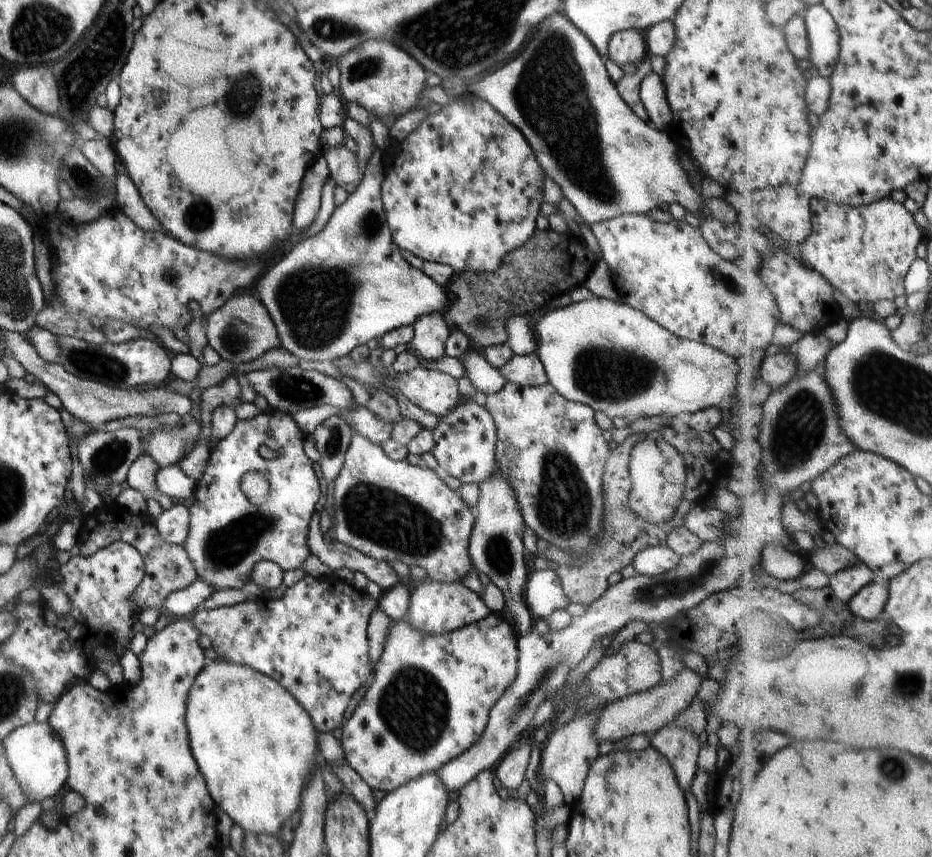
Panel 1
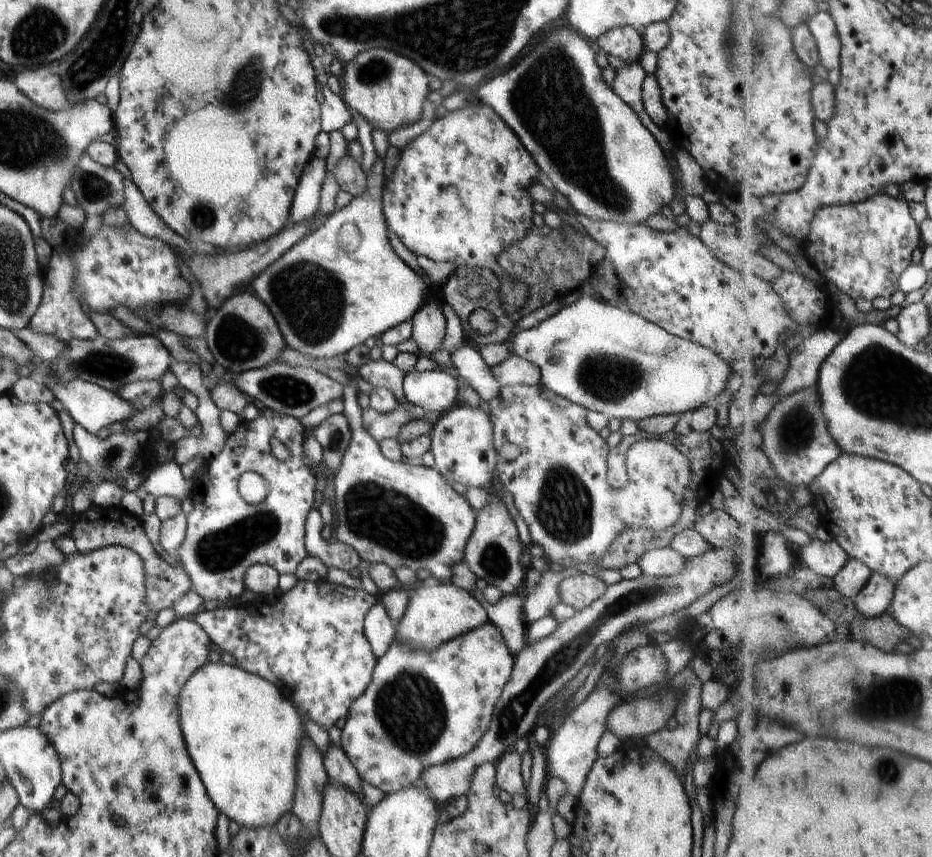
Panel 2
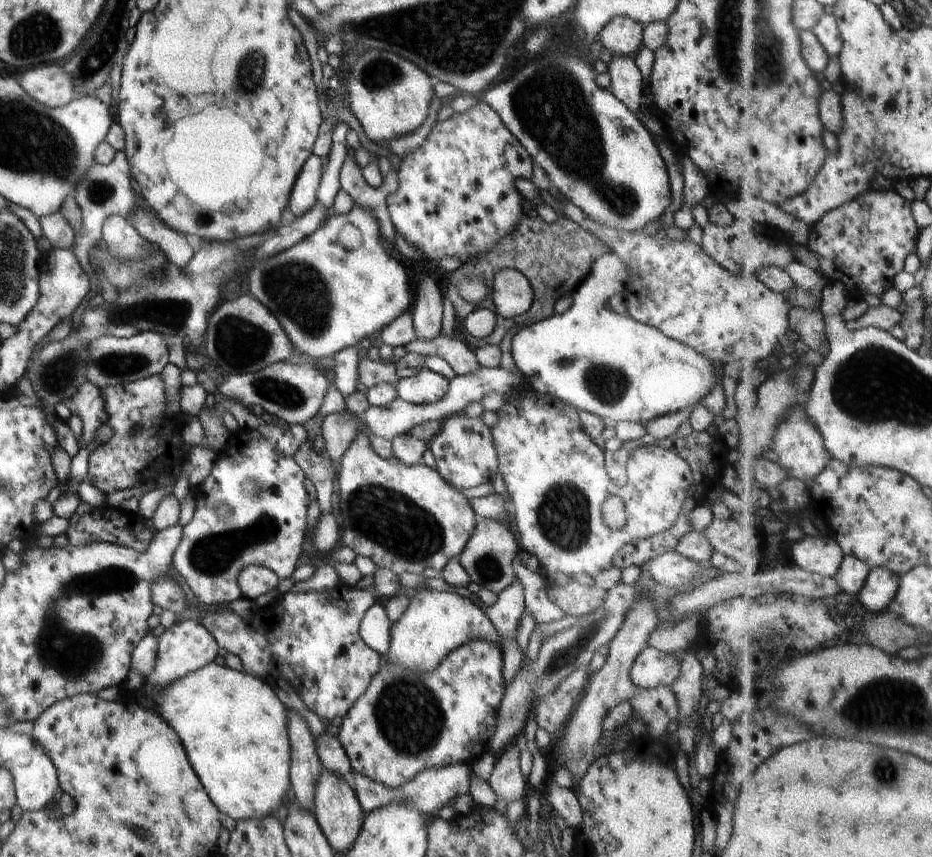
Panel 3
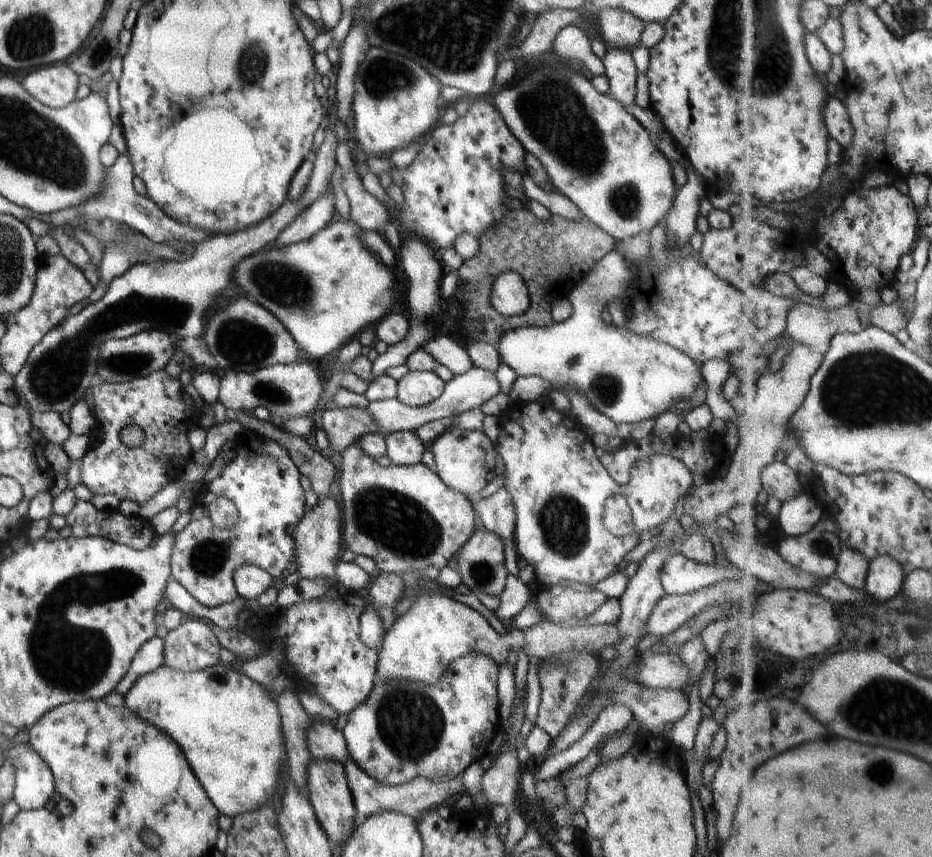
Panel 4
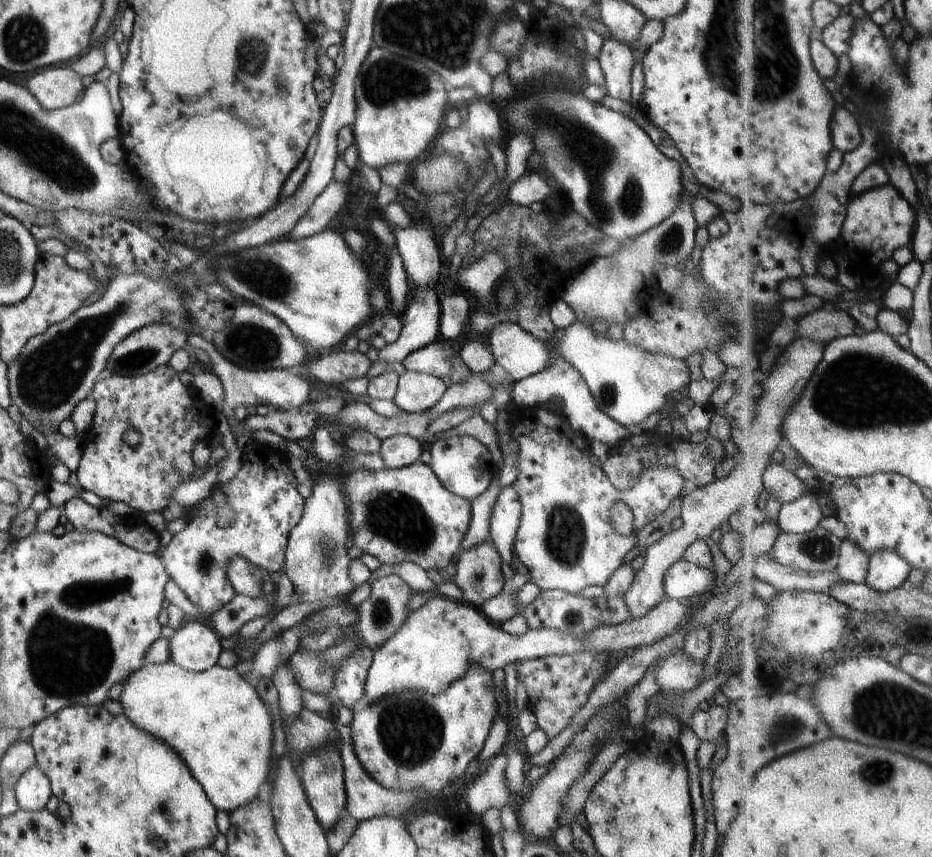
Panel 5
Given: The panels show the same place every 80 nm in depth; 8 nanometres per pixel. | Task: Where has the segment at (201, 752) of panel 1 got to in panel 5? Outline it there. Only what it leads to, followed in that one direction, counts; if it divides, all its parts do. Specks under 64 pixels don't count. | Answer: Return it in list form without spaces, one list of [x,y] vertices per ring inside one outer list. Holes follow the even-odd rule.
[[[171,661],[150,666],[146,664],[125,681],[119,702],[126,718],[136,728],[140,726],[140,730],[154,734],[172,746],[172,750],[176,750],[217,811],[232,814],[236,808],[256,800],[259,787],[269,782],[274,741],[270,710],[256,692],[254,681],[242,677],[235,667],[215,665],[204,671],[193,672]]]

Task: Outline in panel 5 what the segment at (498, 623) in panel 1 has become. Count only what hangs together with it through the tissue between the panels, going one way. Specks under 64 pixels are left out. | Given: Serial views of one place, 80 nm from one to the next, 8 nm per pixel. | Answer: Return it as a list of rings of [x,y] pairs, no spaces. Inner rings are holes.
[[[470,664],[462,678],[454,680],[442,694],[429,694],[422,690],[404,690],[400,694],[384,696],[368,706],[354,710],[354,719],[348,725],[356,758],[364,771],[381,786],[392,790],[426,790],[440,794],[456,780],[464,780],[472,760],[476,760],[490,734],[498,702],[494,698],[492,672]]]

